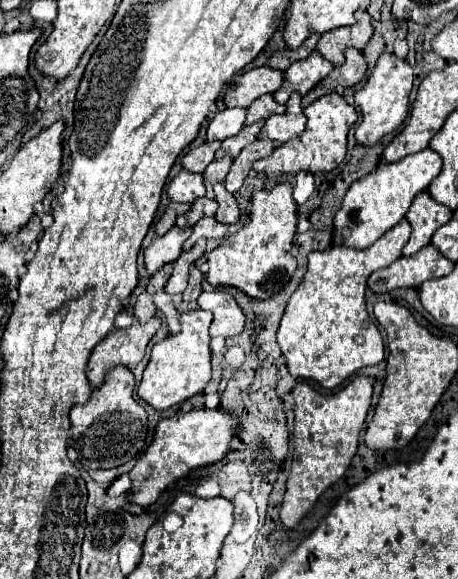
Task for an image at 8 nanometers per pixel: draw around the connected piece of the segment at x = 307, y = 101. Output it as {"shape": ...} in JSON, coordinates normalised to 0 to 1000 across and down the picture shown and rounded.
{"shape":[[[762,81],[753,85],[753,109],[731,116],[697,147],[688,147],[657,174],[662,185],[679,181],[688,171],[723,161],[723,157],[740,157],[740,154],[758,154],[758,150],[771,150],[779,147],[793,133],[797,133],[797,123],[801,123],[801,109],[788,95],[788,88]]]}

